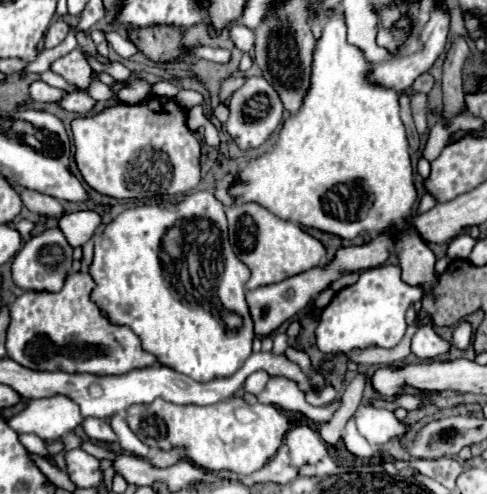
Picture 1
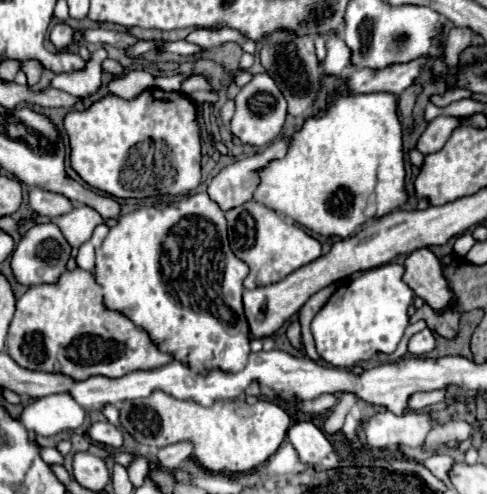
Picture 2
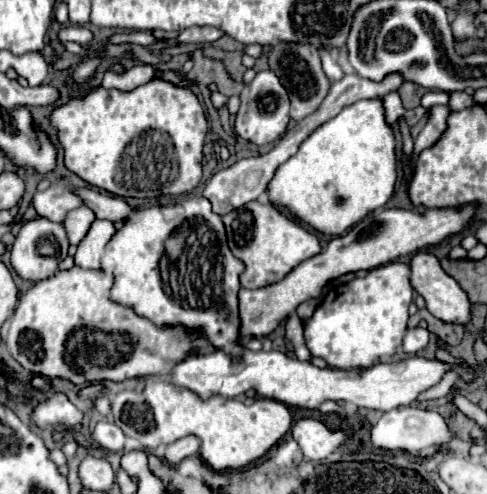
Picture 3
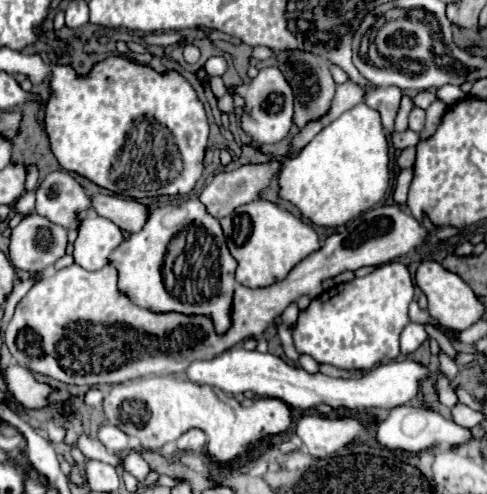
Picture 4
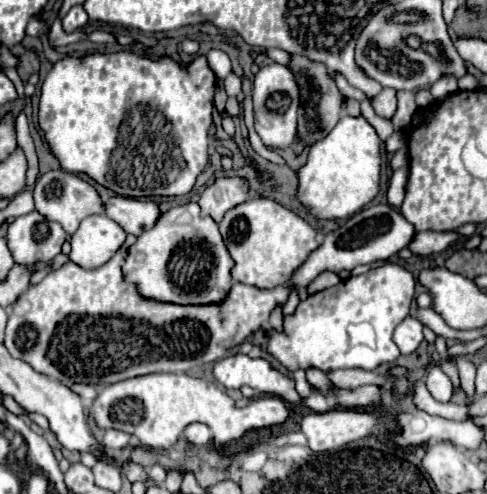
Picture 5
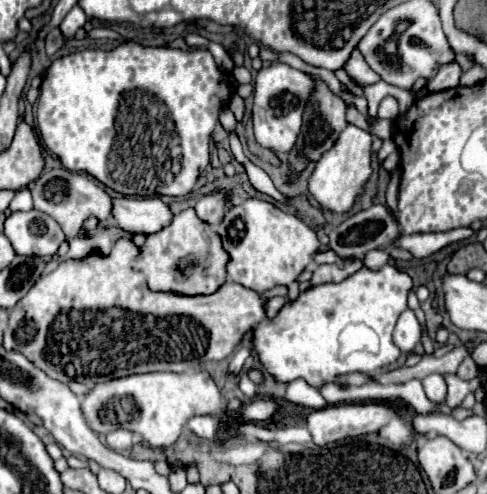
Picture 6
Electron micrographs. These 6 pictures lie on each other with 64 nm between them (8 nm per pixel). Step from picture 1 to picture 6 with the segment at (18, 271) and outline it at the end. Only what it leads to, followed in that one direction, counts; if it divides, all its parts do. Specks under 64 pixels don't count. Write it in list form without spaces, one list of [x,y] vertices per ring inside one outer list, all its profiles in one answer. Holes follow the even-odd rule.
[[[40,210],[12,212],[4,222],[4,234],[18,256],[54,256],[66,240],[60,224]]]

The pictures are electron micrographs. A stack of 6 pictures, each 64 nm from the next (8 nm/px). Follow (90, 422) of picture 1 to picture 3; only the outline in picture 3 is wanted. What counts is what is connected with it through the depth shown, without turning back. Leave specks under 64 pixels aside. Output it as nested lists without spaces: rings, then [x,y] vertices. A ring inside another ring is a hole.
[[[98,422],[92,432],[92,438],[110,452],[122,452],[126,440],[124,432],[114,422]]]

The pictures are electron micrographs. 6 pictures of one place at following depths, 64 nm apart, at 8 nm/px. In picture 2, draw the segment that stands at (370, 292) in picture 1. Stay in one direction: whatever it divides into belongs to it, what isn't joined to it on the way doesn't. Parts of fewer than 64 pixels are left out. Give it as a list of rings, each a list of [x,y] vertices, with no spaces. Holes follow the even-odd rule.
[[[384,264],[362,272],[360,278],[342,284],[312,320],[312,334],[318,354],[332,366],[354,366],[372,360],[376,352],[394,352],[406,326],[408,306],[414,300],[412,288],[402,280],[400,264]]]

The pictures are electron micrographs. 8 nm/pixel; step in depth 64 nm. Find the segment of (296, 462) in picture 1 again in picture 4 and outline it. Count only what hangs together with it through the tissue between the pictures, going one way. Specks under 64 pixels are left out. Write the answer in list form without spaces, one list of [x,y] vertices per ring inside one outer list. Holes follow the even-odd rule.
[[[302,416],[296,424],[296,434],[304,450],[314,458],[328,458],[364,432],[356,418],[320,418]]]

